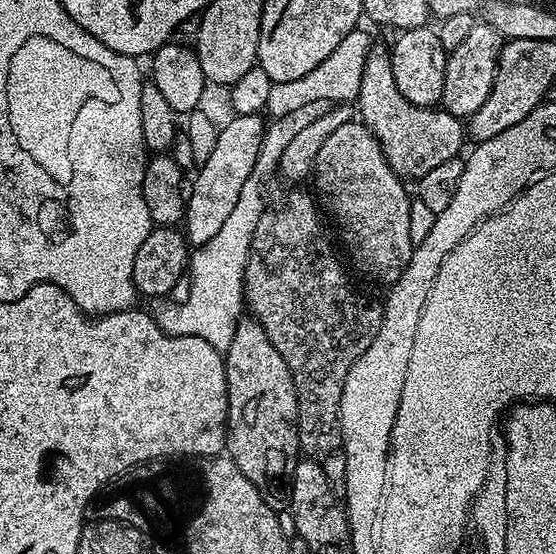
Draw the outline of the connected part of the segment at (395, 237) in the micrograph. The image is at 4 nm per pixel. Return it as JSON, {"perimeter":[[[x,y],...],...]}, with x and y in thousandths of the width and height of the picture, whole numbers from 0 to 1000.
{"perimeter":[[[649,220],[612,227],[576,265],[563,296],[563,321],[563,345],[577,374],[585,381],[588,375],[615,410],[615,433],[629,453],[631,473],[655,496],[689,505],[689,514],[707,513],[734,480],[748,446],[746,428],[737,428],[741,354],[730,348],[723,319],[698,300],[680,251]]]}

